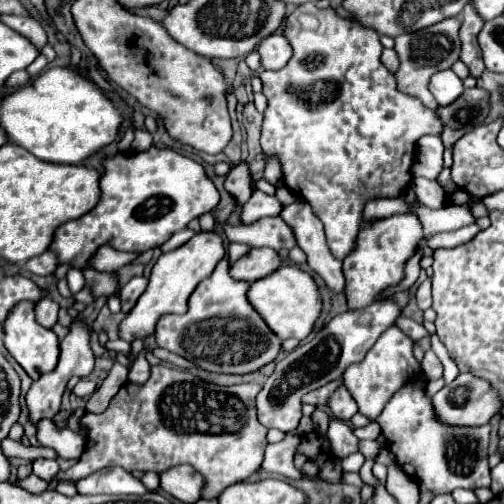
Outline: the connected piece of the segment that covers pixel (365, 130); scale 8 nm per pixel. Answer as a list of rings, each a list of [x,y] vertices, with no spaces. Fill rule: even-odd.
[[[304,3],[300,7],[296,7],[290,15],[286,15],[284,19],[284,37],[290,41],[290,47],[292,47],[292,59],[286,63],[286,67],[282,67],[280,71],[262,71],[260,73],[260,79],[262,79],[262,85],[264,85],[264,95],[268,99],[268,109],[266,109],[266,115],[264,115],[264,127],[262,127],[262,139],[260,139],[260,145],[262,145],[262,151],[266,155],[274,155],[278,157],[278,161],[282,163],[282,173],[284,173],[284,183],[300,197],[304,197],[314,213],[320,217],[320,221],[324,223],[324,229],[326,229],[326,243],[328,243],[328,249],[332,251],[332,255],[336,255],[336,259],[344,259],[352,249],[354,249],[354,243],[356,243],[356,235],[358,235],[358,227],[360,227],[360,215],[362,215],[362,209],[364,209],[364,203],[372,197],[396,197],[412,179],[410,175],[410,167],[414,163],[414,145],[416,141],[422,137],[422,135],[436,135],[442,131],[442,123],[438,121],[438,117],[428,109],[424,107],[418,99],[414,97],[408,97],[404,93],[400,93],[396,89],[396,81],[392,77],[392,73],[380,63],[380,53],[382,53],[382,45],[380,45],[380,35],[370,29],[370,27],[364,27],[356,21],[350,21],[350,19],[344,19],[340,17],[332,7],[328,9],[318,9],[314,3]],[[326,83],[332,83],[334,85],[334,91],[328,95],[326,93]]]

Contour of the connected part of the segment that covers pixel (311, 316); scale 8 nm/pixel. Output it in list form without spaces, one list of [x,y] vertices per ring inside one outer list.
[[[280,265],[272,275],[254,281],[248,289],[248,301],[280,339],[304,339],[312,331],[312,325],[318,319],[322,307],[314,279],[296,265]]]

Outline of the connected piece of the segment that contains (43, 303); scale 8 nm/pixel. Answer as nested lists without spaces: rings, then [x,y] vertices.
[[[44,297],[36,303],[36,321],[44,327],[52,327],[56,323],[56,317],[58,317],[58,303]]]

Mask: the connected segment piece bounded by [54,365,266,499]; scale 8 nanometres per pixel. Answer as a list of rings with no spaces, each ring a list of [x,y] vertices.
[[[154,365],[150,369],[150,379],[144,383],[144,385],[134,385],[134,383],[126,383],[120,387],[120,391],[114,395],[114,399],[110,401],[108,409],[100,415],[92,415],[92,413],[86,413],[82,417],[82,425],[86,425],[90,431],[88,431],[88,443],[86,443],[86,451],[84,455],[76,461],[74,467],[70,467],[68,471],[60,471],[54,478],[54,481],[78,481],[82,477],[88,477],[90,473],[94,471],[100,471],[104,467],[112,467],[112,465],[120,465],[124,467],[126,471],[140,471],[140,473],[146,473],[146,471],[164,471],[168,467],[174,467],[174,465],[180,465],[180,463],[188,463],[192,467],[196,467],[196,471],[200,471],[200,475],[204,475],[204,499],[216,499],[220,495],[220,491],[236,481],[244,481],[248,479],[250,475],[254,475],[262,461],[264,461],[264,447],[266,447],[266,429],[264,425],[260,425],[260,421],[256,419],[256,395],[260,393],[260,385],[256,383],[242,383],[242,385],[232,385],[232,387],[220,387],[220,385],[214,385],[214,383],[208,383],[200,377],[196,377],[194,373],[190,371],[184,371],[184,369],[168,369],[164,365]]]

